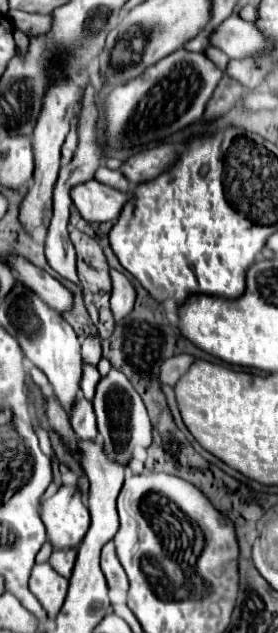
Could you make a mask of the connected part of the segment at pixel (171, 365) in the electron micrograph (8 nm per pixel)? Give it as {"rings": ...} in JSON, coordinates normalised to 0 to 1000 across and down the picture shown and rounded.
{"rings":[[[644,559],[644,562],[622,562],[622,566],[594,569],[579,575],[579,603],[629,610],[637,600],[687,581],[687,575],[701,569],[709,566],[701,562],[680,562],[680,559]]]}

